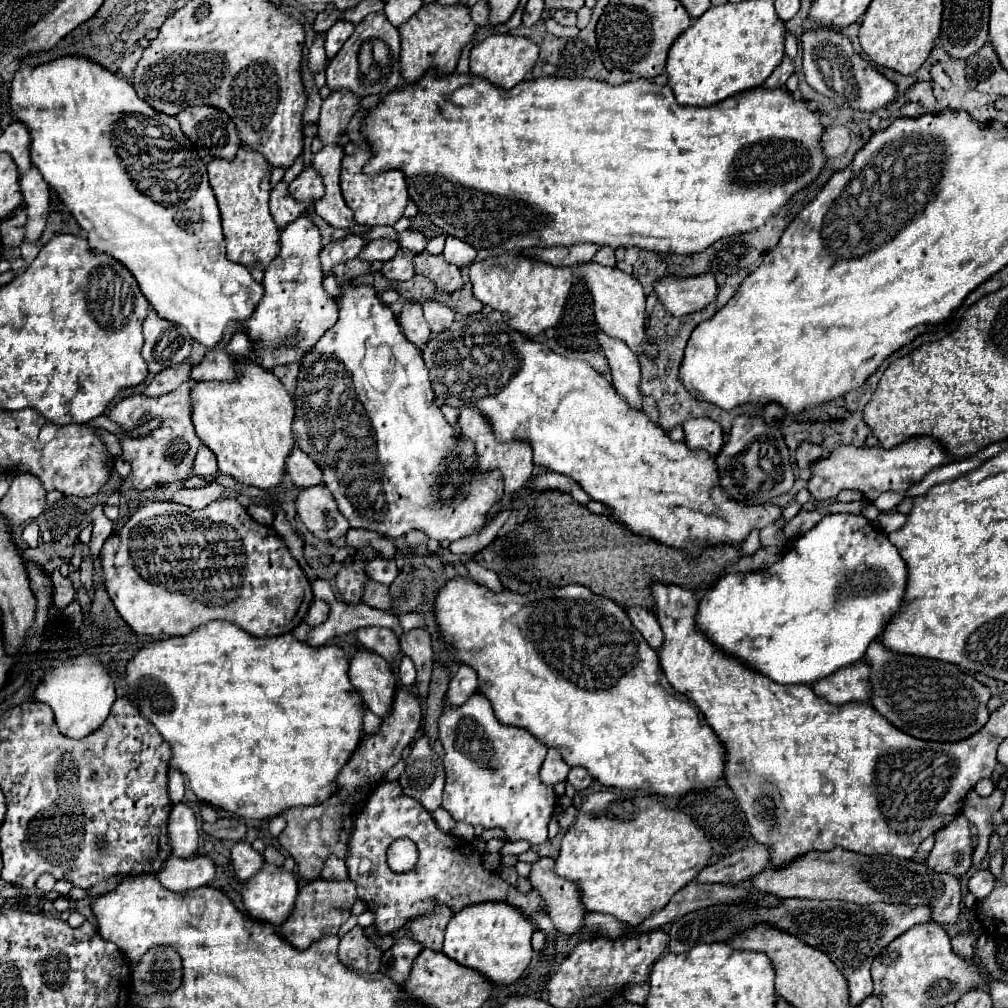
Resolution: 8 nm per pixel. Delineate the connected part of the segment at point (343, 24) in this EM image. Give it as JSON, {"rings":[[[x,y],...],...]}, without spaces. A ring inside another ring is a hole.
{"rings":[[[346,20],[336,22],[336,24],[326,32],[326,52],[328,52],[328,58],[330,58],[330,60],[338,54],[338,50],[340,50],[342,44],[350,38],[352,32],[354,32],[354,24],[352,24],[352,22],[346,22]]]}

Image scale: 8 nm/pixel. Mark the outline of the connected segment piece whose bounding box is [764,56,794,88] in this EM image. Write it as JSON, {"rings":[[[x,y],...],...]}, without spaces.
{"rings":[[[784,56],[782,62],[776,66],[776,70],[768,76],[768,80],[766,80],[764,84],[768,84],[770,88],[774,88],[774,86],[784,86],[792,72],[794,72],[794,62],[792,62],[788,56]]]}

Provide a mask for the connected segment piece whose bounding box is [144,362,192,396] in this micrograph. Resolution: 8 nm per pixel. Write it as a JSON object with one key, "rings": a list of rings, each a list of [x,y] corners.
{"rings":[[[188,362],[170,366],[170,368],[166,368],[166,370],[162,370],[162,372],[158,372],[154,376],[154,380],[146,386],[144,394],[146,396],[162,396],[162,394],[168,394],[168,392],[176,390],[180,384],[190,382],[190,372],[192,372],[192,364],[188,364]]]}

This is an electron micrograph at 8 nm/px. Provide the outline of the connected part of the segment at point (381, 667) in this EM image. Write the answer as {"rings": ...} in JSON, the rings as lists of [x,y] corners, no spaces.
{"rings":[[[358,650],[350,660],[350,682],[362,696],[364,704],[378,716],[386,716],[394,696],[396,678],[390,666],[374,652]]]}

